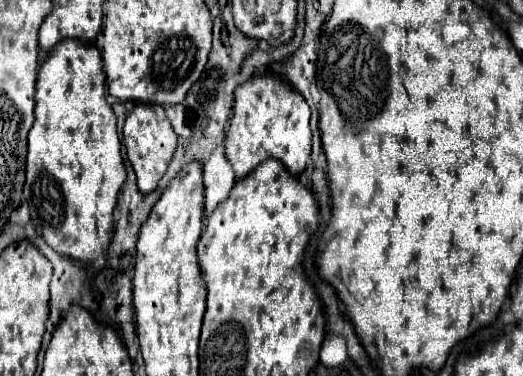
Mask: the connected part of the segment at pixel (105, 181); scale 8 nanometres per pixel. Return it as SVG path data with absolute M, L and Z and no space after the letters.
M60 40L42 60L36 82L34 126L28 134L26 184L24 198L30 206L32 222L42 232L44 240L58 254L74 260L84 260L90 270L104 266L104 252L112 238L112 212L116 196L126 180L126 170L116 132L116 116L106 102L106 76L100 50L82 40Z

